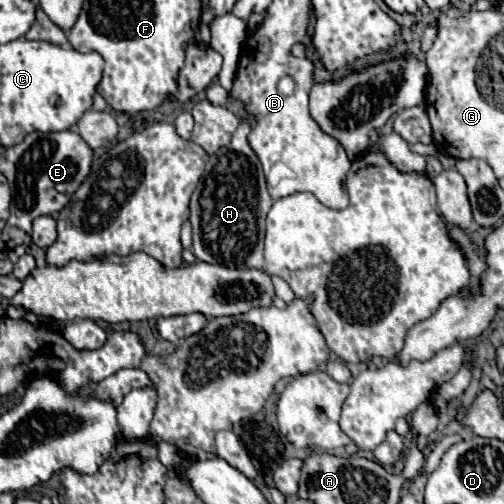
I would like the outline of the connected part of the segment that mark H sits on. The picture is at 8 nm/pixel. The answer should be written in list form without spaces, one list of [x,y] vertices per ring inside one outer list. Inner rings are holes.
[[[244,118],[238,130],[232,136],[230,148],[220,148],[216,156],[210,156],[206,162],[204,176],[200,178],[192,200],[190,200],[190,222],[194,228],[192,252],[198,260],[208,264],[220,264],[228,268],[264,268],[264,218],[272,206],[272,198],[266,190],[264,172],[260,168],[260,160],[248,144],[248,132],[252,130],[252,122]]]

